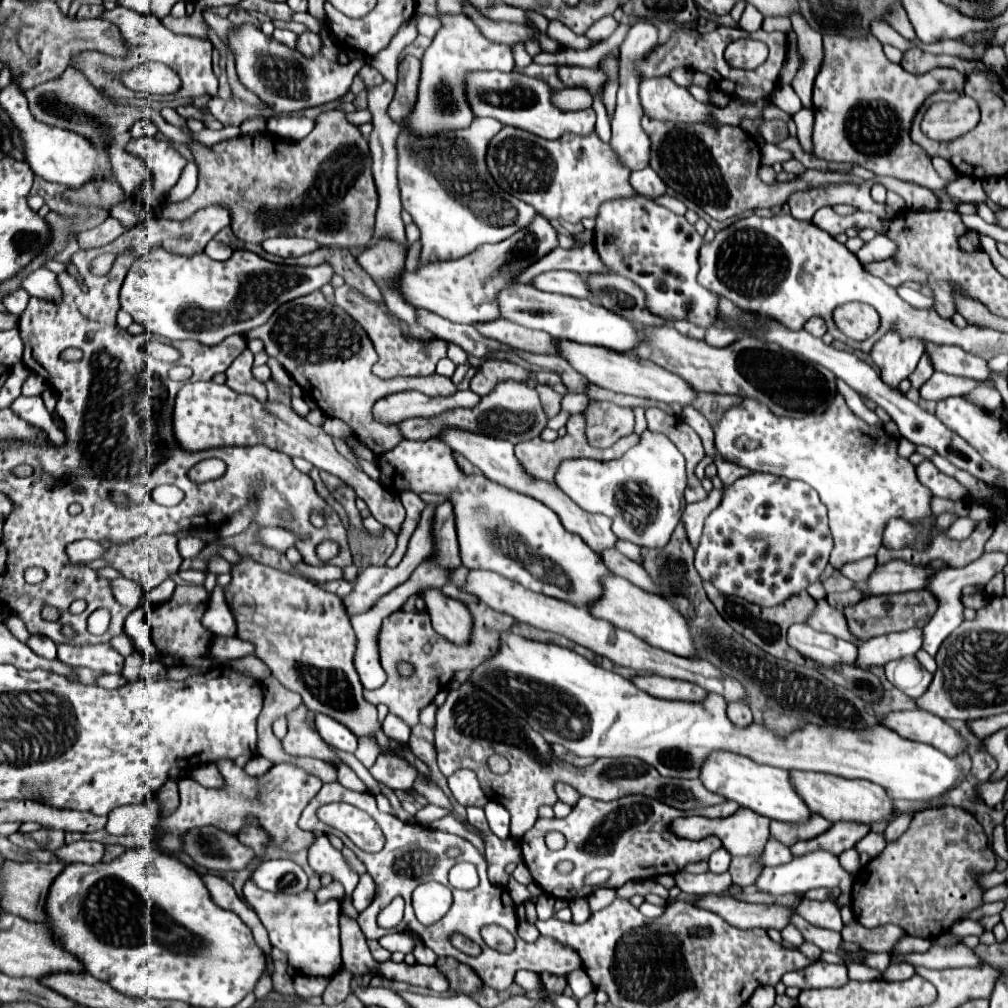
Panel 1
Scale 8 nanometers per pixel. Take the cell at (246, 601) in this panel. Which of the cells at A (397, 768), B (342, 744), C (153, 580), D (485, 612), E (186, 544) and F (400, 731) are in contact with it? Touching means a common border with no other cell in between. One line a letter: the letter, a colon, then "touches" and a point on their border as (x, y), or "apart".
A: touches (403, 761)
B: touches (339, 722)
C: apart
D: touches (368, 699)
E: apart
F: touches (388, 735)

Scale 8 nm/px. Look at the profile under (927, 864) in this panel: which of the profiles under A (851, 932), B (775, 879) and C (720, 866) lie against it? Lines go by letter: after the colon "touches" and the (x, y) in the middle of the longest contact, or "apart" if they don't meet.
A: touches (880, 925)
B: touches (852, 883)
C: apart

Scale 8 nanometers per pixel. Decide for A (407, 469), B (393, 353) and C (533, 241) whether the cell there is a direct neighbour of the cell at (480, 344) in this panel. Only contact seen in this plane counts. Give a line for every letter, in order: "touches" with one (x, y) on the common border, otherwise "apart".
A: apart
B: touches (441, 339)
C: touches (444, 317)

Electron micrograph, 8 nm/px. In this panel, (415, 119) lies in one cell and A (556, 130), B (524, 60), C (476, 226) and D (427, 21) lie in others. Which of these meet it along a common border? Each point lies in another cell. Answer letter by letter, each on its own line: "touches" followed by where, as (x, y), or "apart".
A: touches (481, 71)
B: touches (513, 57)
C: touches (442, 133)
D: touches (440, 26)

